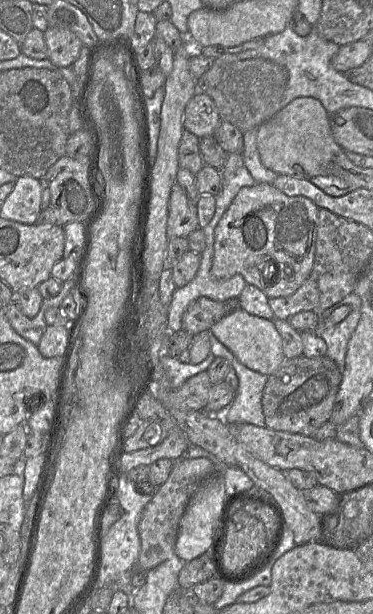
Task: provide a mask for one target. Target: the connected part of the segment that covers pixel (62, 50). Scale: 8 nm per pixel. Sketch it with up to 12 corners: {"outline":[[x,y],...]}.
{"outline":[[47,27],[47,59],[70,67],[83,47],[71,31]]}

